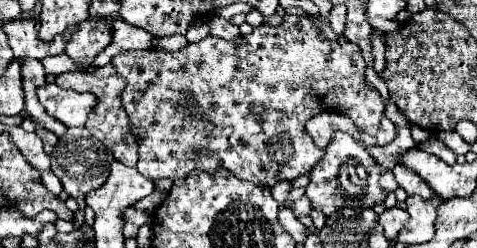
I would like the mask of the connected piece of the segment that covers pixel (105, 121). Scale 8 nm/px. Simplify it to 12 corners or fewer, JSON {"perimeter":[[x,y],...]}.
{"perimeter":[[60,73],[56,85],[98,97],[86,129],[114,160],[134,167],[138,147],[120,93],[126,79]]}

